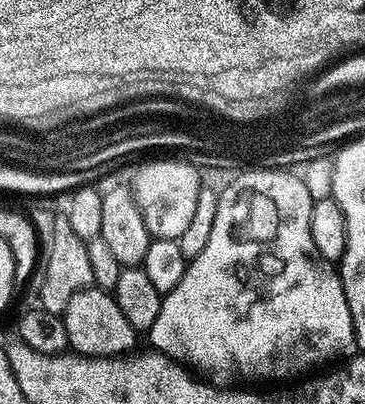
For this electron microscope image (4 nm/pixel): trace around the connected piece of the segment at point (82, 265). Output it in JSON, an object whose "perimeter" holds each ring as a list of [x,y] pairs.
{"perimeter":[[[51,208],[30,209],[31,224],[39,236],[39,250],[41,253],[41,276],[43,281],[39,284],[38,303],[50,312],[60,314],[65,310],[69,298],[77,294],[82,288],[92,287],[92,270],[89,266],[87,246],[84,240],[73,234],[69,227],[69,218],[65,218],[62,210],[55,212]]]}

